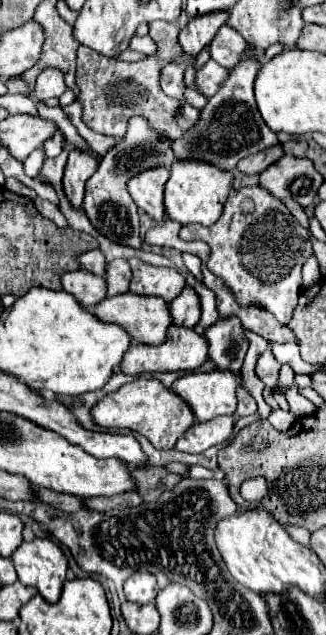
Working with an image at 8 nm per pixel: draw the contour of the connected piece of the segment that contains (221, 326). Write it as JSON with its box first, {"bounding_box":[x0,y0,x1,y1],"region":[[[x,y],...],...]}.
{"bounding_box":[205,315,249,371],"region":[[[237,315],[221,317],[213,327],[205,329],[205,339],[209,341],[209,357],[221,371],[239,371],[249,349],[249,339],[245,339],[245,327]]]}

